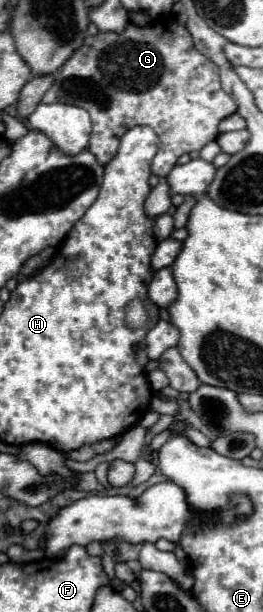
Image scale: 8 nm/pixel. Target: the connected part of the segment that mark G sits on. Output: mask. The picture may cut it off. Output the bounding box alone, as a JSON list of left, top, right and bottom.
[43,17,237,179]

